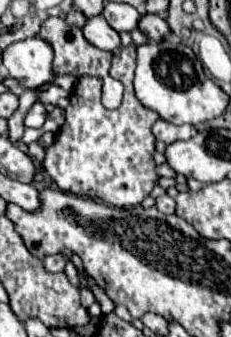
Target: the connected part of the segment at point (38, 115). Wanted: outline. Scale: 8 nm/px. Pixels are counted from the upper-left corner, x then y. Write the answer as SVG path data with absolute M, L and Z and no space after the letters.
M34 103L26 115L26 127L40 129L44 125L44 121L46 121L46 107L42 103Z

